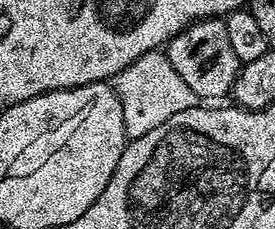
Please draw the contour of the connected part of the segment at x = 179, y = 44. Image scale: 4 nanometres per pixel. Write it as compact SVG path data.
M219 18L194 20L174 33L167 41L167 57L179 78L195 90L198 98L205 102L217 102L220 96L228 97L237 76L239 62L235 58L235 50L227 42L225 24Z

